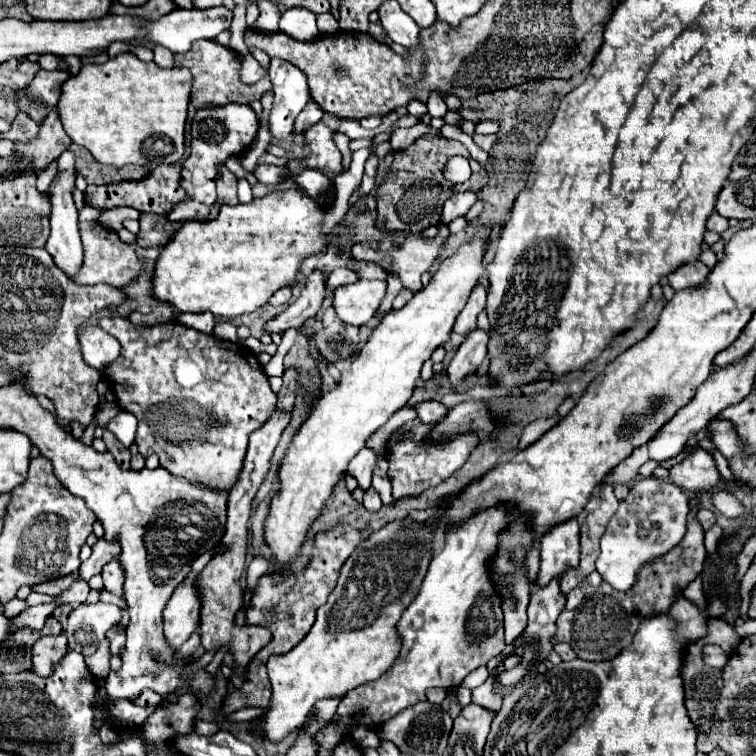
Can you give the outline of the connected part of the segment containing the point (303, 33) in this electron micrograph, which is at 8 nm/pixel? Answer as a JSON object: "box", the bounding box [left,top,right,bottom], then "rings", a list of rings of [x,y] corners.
{"box":[280,7,320,41],"rings":[[[290,7],[282,13],[280,33],[286,33],[296,41],[316,41],[320,37],[316,15],[306,7]]]}

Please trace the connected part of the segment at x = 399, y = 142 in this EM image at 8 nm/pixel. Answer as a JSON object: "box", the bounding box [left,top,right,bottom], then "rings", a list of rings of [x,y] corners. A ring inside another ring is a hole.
{"box":[390,121,440,151],"rings":[[[418,121],[416,125],[412,125],[412,127],[408,127],[408,129],[396,127],[396,129],[392,129],[392,133],[390,133],[390,145],[392,145],[392,149],[400,151],[400,149],[410,147],[418,137],[422,137],[422,135],[426,134],[440,135],[440,131],[426,125],[426,123],[422,123],[422,121]]]}

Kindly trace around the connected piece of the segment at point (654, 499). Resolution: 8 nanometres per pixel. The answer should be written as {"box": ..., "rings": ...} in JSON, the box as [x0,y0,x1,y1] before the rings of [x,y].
{"box":[596,477,690,591],"rings":[[[656,477],[636,481],[606,527],[606,533],[600,541],[602,553],[596,561],[596,571],[616,591],[630,591],[638,579],[638,571],[646,563],[664,557],[668,551],[672,551],[672,547],[682,541],[686,533],[688,511],[690,505],[686,493],[674,483]]]}

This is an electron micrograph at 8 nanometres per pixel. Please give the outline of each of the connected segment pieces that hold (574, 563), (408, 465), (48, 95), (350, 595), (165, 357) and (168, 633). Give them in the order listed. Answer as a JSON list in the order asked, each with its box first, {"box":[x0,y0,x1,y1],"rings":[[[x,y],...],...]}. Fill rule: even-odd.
[{"box":[534,519,580,587],"rings":[[[576,519],[556,525],[542,541],[540,571],[534,581],[536,587],[544,587],[552,579],[560,579],[568,569],[578,569],[580,557],[580,527]]]},{"box":[388,419,480,499],"rings":[[[414,419],[412,423],[396,429],[390,439],[388,439],[388,477],[392,481],[392,493],[396,499],[406,497],[406,495],[420,495],[422,491],[436,487],[438,483],[442,483],[444,479],[448,479],[452,473],[456,473],[470,457],[470,453],[474,451],[474,447],[478,445],[480,437],[476,433],[468,433],[468,435],[456,435],[452,439],[448,439],[446,445],[442,447],[420,447],[416,443],[420,443],[422,439],[428,437],[432,425],[424,425],[418,419]]]},{"box":[18,69,70,123],"rings":[[[56,69],[56,71],[38,71],[34,81],[18,91],[18,105],[24,109],[34,121],[42,123],[44,115],[58,103],[62,93],[62,83],[70,77],[70,69]]]},{"box":[250,517,432,741],"rings":[[[414,517],[398,519],[396,523],[388,523],[388,527],[380,529],[376,535],[370,535],[354,553],[348,557],[340,571],[340,579],[330,593],[326,605],[318,609],[316,623],[308,631],[308,635],[288,653],[272,655],[268,659],[268,677],[272,683],[272,699],[260,721],[250,723],[250,733],[254,737],[262,737],[268,741],[282,741],[300,725],[304,725],[308,713],[312,711],[318,699],[342,699],[348,691],[380,679],[386,669],[396,661],[400,651],[400,639],[396,635],[396,623],[402,611],[414,601],[420,583],[426,575],[428,563],[432,559],[432,527],[428,521],[416,521]]]},{"box":[100,317,276,491],"rings":[[[104,317],[100,319],[100,327],[108,327],[108,333],[112,331],[114,337],[122,337],[120,359],[108,365],[102,373],[106,379],[112,379],[120,409],[134,413],[138,419],[140,453],[156,453],[160,457],[160,465],[164,465],[172,475],[184,477],[192,483],[202,483],[210,489],[230,491],[242,471],[250,431],[260,427],[260,423],[264,423],[264,419],[268,419],[268,415],[276,407],[276,395],[270,389],[268,377],[264,375],[258,357],[240,343],[222,341],[214,335],[206,335],[176,321],[154,327],[136,327],[124,317]],[[184,353],[200,353],[210,361],[206,379],[192,389],[180,387],[172,371],[174,361]]]},{"box":[164,575,200,649],"rings":[[[190,575],[182,585],[176,587],[170,601],[164,607],[164,637],[172,649],[180,649],[182,643],[198,629],[200,601],[196,593],[196,575]]]}]

